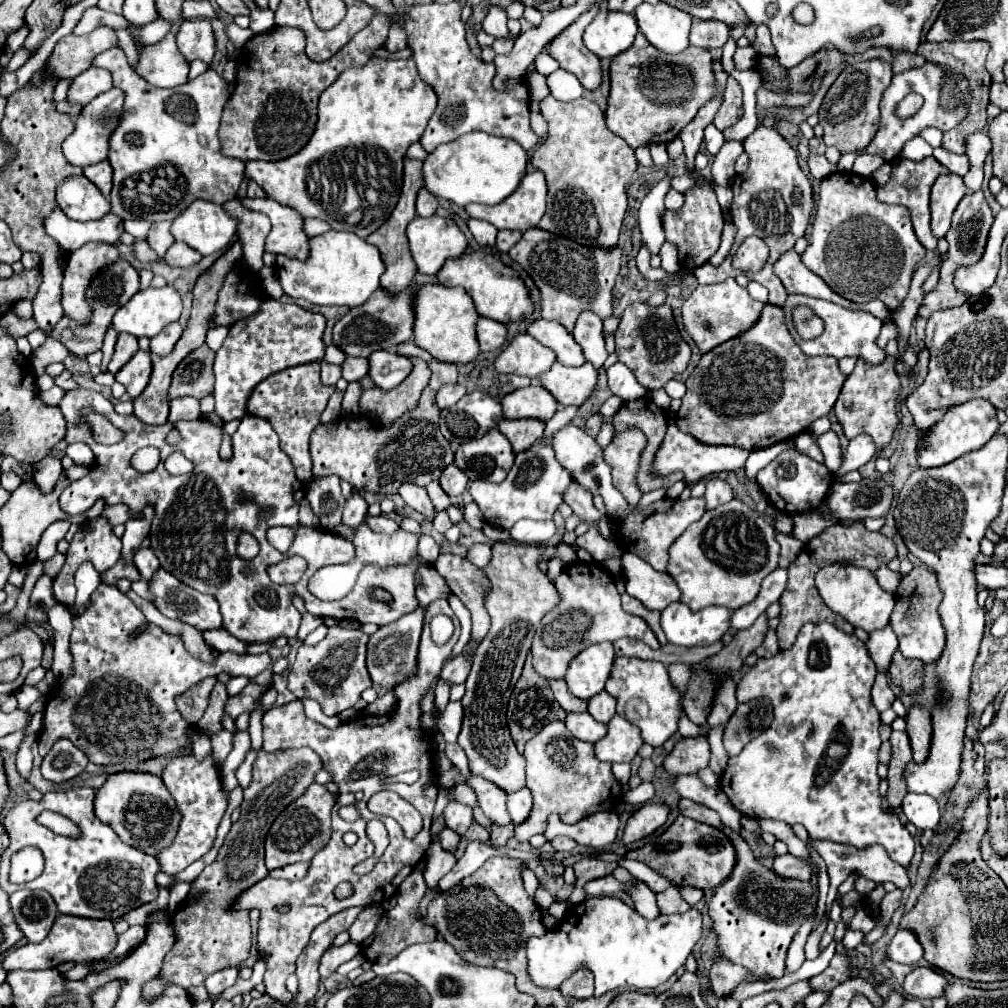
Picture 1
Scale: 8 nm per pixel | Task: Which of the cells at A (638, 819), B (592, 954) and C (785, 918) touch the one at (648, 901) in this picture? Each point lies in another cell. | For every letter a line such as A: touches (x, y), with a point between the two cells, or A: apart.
A: apart
B: touches (641, 913)
C: apart

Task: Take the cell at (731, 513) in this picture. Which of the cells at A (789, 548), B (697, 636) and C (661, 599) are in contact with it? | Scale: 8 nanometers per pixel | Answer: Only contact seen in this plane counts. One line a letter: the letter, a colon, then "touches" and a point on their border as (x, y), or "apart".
A: touches (779, 548)
B: touches (704, 607)
C: touches (676, 584)

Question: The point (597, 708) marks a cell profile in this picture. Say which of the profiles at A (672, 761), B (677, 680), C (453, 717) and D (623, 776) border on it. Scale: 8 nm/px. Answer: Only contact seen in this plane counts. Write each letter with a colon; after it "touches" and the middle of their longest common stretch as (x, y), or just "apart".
A: apart
B: apart
C: apart
D: apart

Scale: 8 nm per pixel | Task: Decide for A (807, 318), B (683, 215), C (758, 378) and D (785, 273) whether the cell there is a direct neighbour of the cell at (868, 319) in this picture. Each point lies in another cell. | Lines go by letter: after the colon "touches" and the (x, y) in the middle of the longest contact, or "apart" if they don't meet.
A: touches (813, 314)
B: apart
C: touches (813, 356)
D: touches (820, 299)

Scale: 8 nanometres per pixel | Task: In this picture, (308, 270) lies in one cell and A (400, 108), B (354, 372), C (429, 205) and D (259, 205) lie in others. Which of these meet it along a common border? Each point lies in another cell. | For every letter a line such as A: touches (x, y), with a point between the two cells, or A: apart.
A: touches (349, 231)
B: apart
C: apart
D: touches (296, 258)

